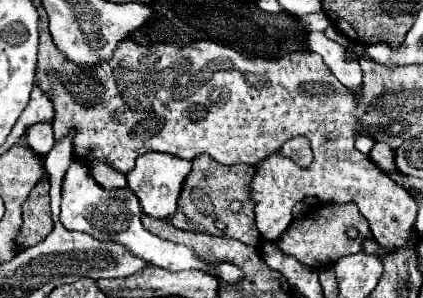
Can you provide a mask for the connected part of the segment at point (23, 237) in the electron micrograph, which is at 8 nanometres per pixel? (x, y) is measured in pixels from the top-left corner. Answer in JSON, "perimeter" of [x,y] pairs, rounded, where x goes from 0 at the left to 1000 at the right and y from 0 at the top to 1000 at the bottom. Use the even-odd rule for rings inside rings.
{"perimeter":[[[92,604],[54,678],[54,758],[40,812],[50,826],[92,819],[125,765],[125,732],[116,705],[116,604]]]}

